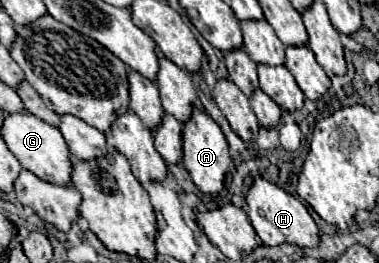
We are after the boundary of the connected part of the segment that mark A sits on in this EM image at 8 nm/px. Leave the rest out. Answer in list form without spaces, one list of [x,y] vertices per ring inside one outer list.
[[[200,107],[194,109],[188,123],[184,123],[184,169],[190,173],[196,189],[206,195],[218,195],[224,189],[224,179],[230,169],[230,155],[228,155],[228,143],[222,133],[222,129],[214,123],[210,115],[206,115]]]

